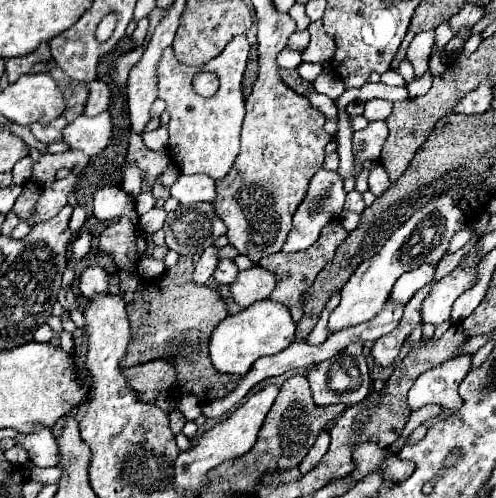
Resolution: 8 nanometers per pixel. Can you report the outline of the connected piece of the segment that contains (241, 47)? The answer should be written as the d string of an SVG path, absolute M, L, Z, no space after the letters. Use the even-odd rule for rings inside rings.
M247 36L233 38L223 50L223 58L193 68L181 64L173 48L165 48L157 64L157 98L165 100L171 116L169 128L169 156L181 168L183 174L209 174L211 178L223 178L239 154L239 132L245 116L245 98L241 90L243 72L249 58ZM201 72L211 72L219 78L219 88L211 98L205 98L193 90L193 78Z

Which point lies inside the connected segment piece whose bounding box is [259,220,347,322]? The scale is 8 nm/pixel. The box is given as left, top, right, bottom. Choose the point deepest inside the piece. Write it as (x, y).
(295, 273)

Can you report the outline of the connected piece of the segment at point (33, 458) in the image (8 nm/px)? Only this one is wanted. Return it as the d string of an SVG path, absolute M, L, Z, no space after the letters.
M37 424L27 434L19 434L15 438L15 446L25 448L29 454L29 462L37 466L55 466L59 462L59 450L51 428L43 428L43 424Z

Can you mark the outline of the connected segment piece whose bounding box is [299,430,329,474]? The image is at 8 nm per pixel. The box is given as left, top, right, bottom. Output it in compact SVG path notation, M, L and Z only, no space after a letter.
M323 430L319 436L317 436L317 440L315 440L315 444L311 446L311 450L307 452L307 456L303 458L303 462L299 464L299 468L301 468L301 474L305 474L305 472L309 472L321 458L323 458L323 454L327 452L327 448L329 448L329 434Z

